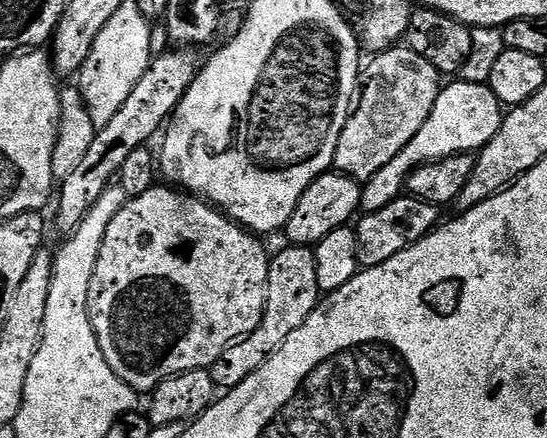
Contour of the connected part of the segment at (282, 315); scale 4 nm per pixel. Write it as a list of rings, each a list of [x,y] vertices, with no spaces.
[[[284,245],[284,250],[279,255],[271,258],[269,268],[269,280],[267,281],[267,299],[265,300],[265,312],[261,316],[261,324],[253,333],[242,338],[239,342],[233,343],[229,349],[209,368],[211,379],[215,382],[220,391],[226,392],[237,388],[265,360],[269,360],[282,348],[285,340],[309,320],[309,316],[319,307],[321,295],[317,288],[317,264],[315,263],[315,252],[309,246]]]

